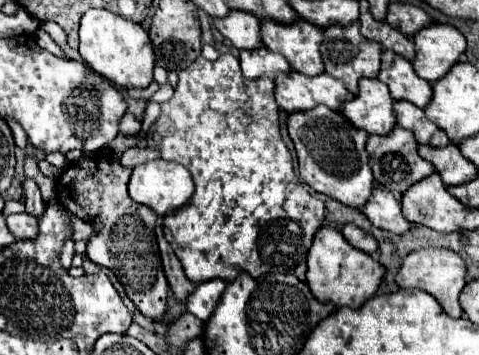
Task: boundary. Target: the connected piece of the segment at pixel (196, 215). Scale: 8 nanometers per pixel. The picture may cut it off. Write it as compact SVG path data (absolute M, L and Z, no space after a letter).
M222 53L216 61L208 61L204 59L202 55L184 71L178 73L178 85L176 85L176 91L172 95L170 101L162 103L162 115L158 117L156 125L158 125L158 133L162 133L162 143L158 145L160 147L160 153L162 153L162 159L166 161L176 161L180 165L184 165L194 183L196 183L196 191L192 195L192 199L180 207L178 211L174 213L168 213L162 217L162 229L164 229L164 237L166 241L170 243L170 247L174 249L176 257L180 259L182 263L182 269L186 273L186 277L192 281L192 283L204 283L208 279L222 279L226 283L234 281L238 277L238 273L246 271L250 277L258 279L260 275L266 275L266 273L288 273L288 271L294 271L296 265L304 263L306 261L306 253L312 245L312 237L314 233L318 231L318 227L322 225L324 221L324 213L326 213L326 207L320 199L312 197L304 185L298 181L296 173L294 173L294 165L292 165L292 157L290 157L290 151L286 149L282 137L280 137L280 127L278 127L278 105L274 101L274 81L268 79L268 77L262 77L262 79L254 79L254 81L248 81L244 79L242 71L240 71L240 63L238 59L232 55L232 53Z

